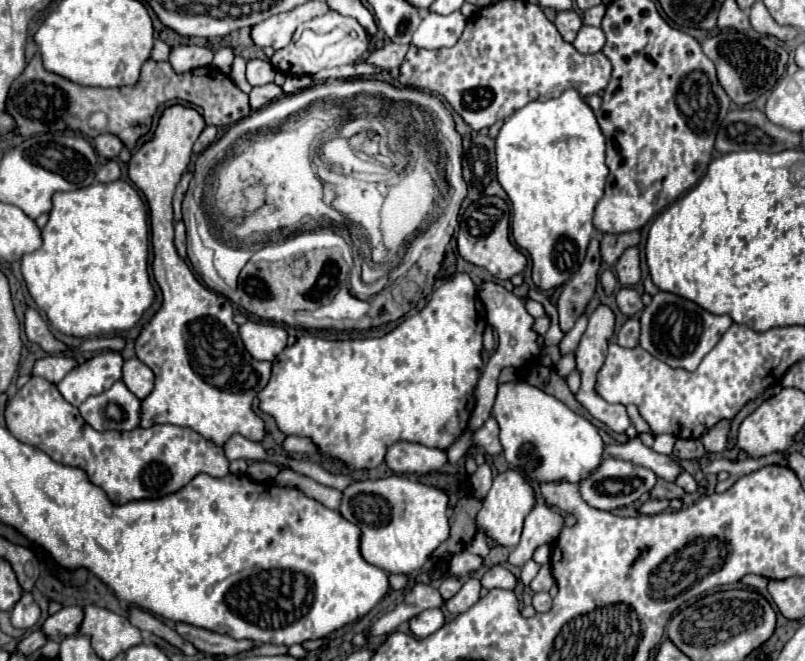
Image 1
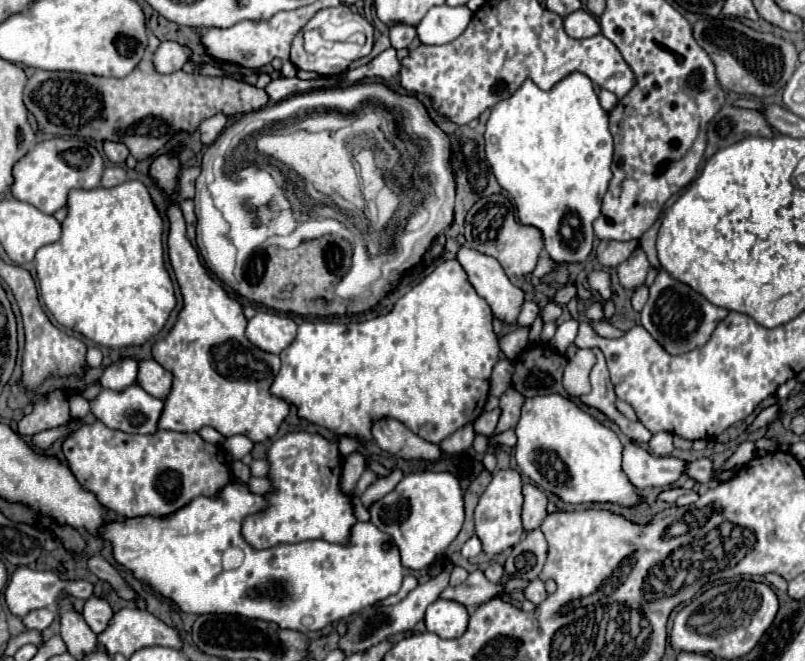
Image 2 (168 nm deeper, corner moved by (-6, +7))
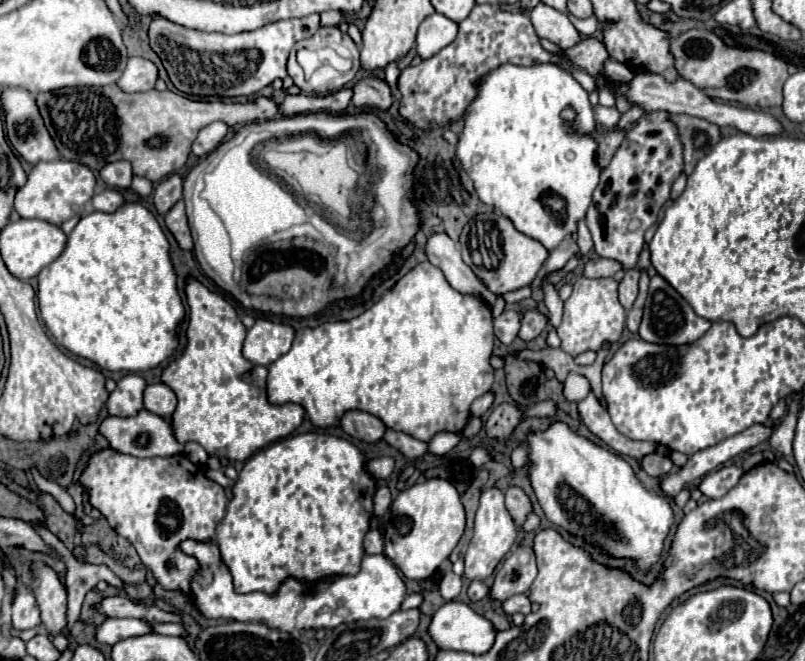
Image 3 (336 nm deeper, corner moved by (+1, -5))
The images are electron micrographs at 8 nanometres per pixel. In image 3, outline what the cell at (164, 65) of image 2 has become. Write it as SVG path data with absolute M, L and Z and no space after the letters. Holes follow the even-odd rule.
M129 58L121 78L117 80L117 86L127 94L131 94L153 90L155 82L157 82L157 68L153 62L145 58Z

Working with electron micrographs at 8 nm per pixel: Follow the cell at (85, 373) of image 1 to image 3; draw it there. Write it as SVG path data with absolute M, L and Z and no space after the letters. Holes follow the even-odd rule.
M127 374L117 382L115 392L107 400L107 410L111 416L133 416L143 410L143 390L145 380L137 374Z

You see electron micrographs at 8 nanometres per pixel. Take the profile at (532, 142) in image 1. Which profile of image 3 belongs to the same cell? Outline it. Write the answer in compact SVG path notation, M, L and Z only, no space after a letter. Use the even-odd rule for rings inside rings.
M553 62L533 64L533 66L501 64L501 66L495 68L493 72L487 72L483 78L479 78L475 90L477 90L477 96L475 96L475 100L467 106L467 110L465 110L465 114L463 114L465 126L463 126L463 130L461 130L461 134L459 134L459 140L457 140L457 150L455 150L457 160L461 162L463 170L465 170L465 172L469 174L469 178L473 180L473 186L475 186L475 190L477 190L477 196L479 196L479 200L481 200L483 204L489 204L489 206L493 206L495 210L499 210L503 216L507 216L507 218L515 224L515 228L517 228L519 232L523 232L525 236L529 236L529 238L541 242L547 250L555 250L567 234L575 234L575 232L577 232L577 222L579 222L581 218L585 218L585 212L587 212L587 208L589 208L589 204L591 204L593 190L595 190L597 184L599 184L599 166L597 166L597 162L595 162L597 142L587 136L587 132L593 130L593 110L591 110L591 104L589 104L589 94L587 94L587 90L585 90L569 72L565 72L561 66L557 66L557 64L553 64ZM565 106L573 106L573 108L577 110L577 124L575 124L573 134L567 132L567 128L565 128L563 120L561 120L561 110L563 110Z

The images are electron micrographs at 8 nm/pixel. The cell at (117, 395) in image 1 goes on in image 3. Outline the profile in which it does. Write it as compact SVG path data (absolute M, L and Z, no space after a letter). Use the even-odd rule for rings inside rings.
M141 410L137 416L129 416L129 418L109 416L101 422L99 430L109 440L111 448L121 452L121 454L131 454L131 456L137 456L137 458L151 458L151 456L167 458L167 456L183 452L183 444L177 442L171 426L161 416L157 416L149 410Z

